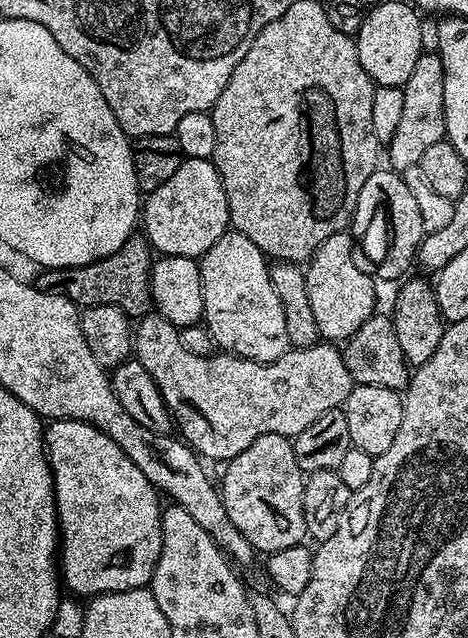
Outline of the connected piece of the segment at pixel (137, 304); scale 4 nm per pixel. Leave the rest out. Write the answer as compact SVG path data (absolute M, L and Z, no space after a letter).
M134 235L123 243L123 247L119 247L119 251L92 261L90 265L78 265L68 269L42 268L38 272L41 274L35 278L35 284L44 293L63 294L78 307L106 305L119 307L130 315L137 315L148 310L151 305L154 260L155 253L148 240L144 236Z

